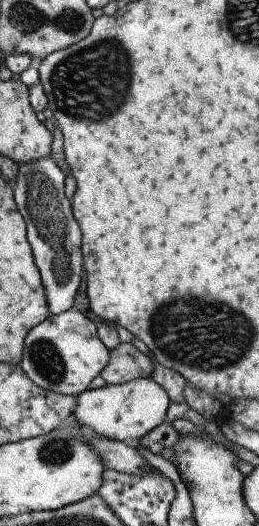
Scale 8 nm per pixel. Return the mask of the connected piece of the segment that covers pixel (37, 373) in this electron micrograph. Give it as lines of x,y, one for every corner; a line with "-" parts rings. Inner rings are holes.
70,309
55,316
49,315
28,331
28,337
25,337
23,341
19,366
34,385
63,396
77,397
80,392
88,389
92,379
99,375
108,360
109,349
106,349
98,339
94,323
83,313

